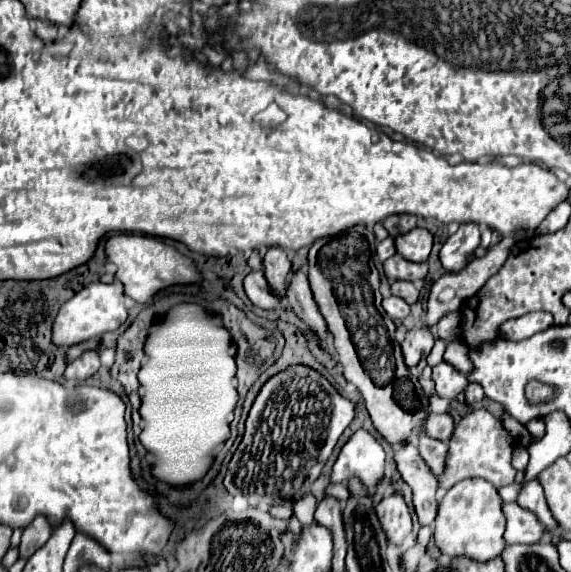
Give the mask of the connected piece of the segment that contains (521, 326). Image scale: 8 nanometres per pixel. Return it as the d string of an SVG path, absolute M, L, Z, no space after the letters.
M536 311L536 313L528 313L524 317L518 317L518 319L511 319L506 321L502 327L500 327L500 333L504 339L510 339L510 341L522 341L522 339L528 339L552 327L554 321L552 321L552 315L550 313L544 313L544 311Z

